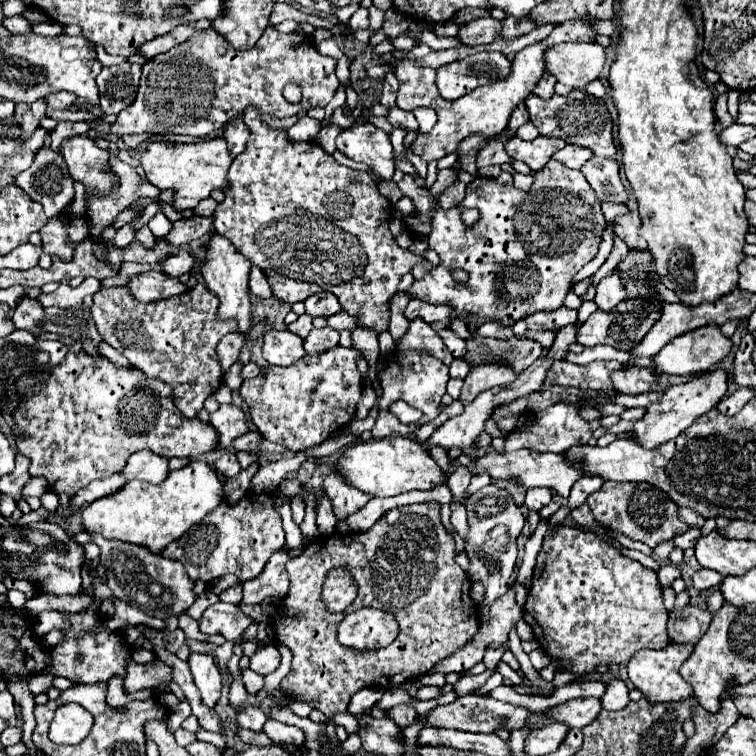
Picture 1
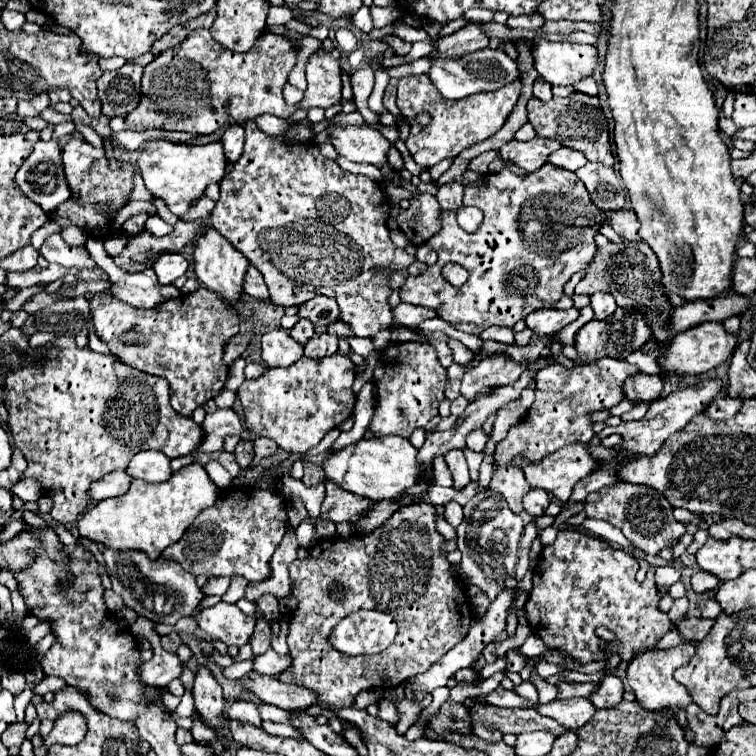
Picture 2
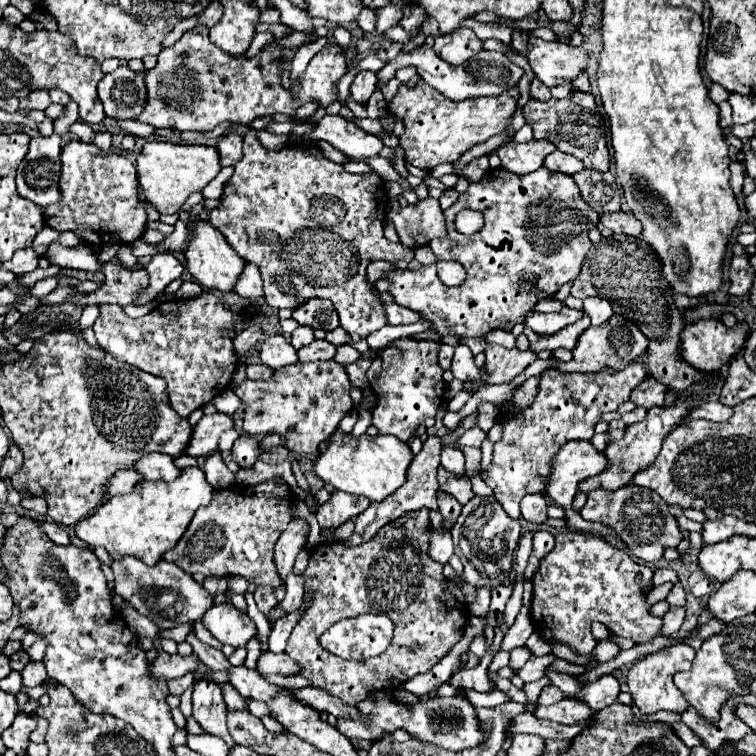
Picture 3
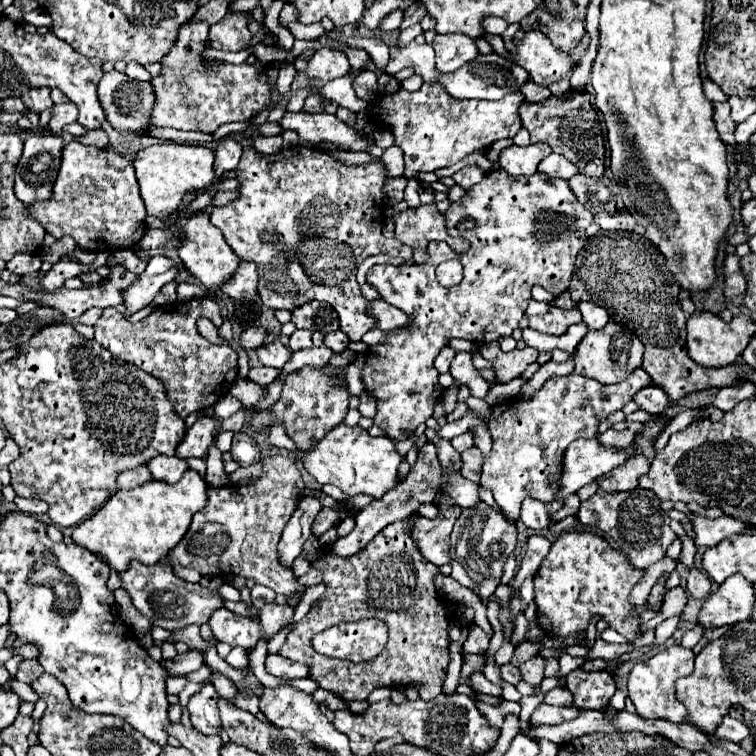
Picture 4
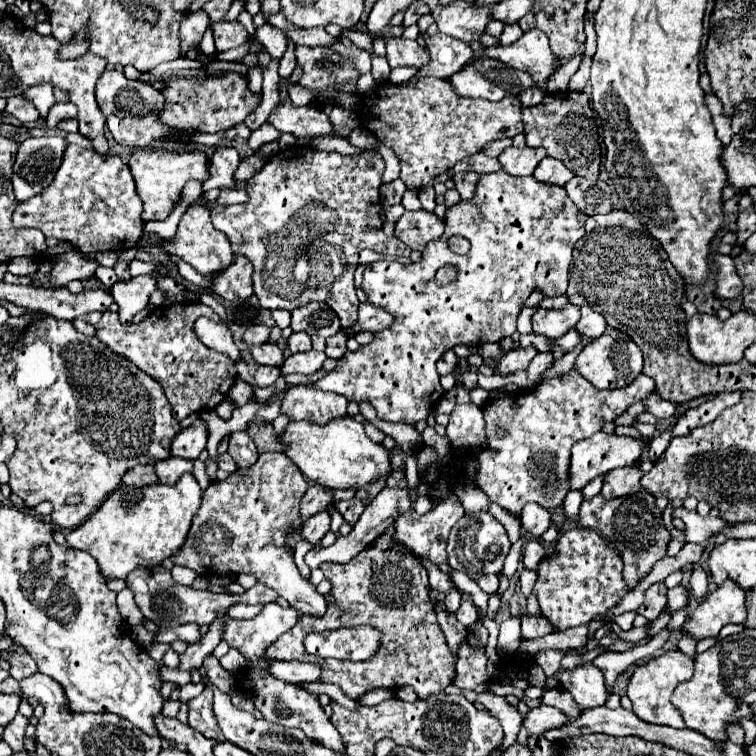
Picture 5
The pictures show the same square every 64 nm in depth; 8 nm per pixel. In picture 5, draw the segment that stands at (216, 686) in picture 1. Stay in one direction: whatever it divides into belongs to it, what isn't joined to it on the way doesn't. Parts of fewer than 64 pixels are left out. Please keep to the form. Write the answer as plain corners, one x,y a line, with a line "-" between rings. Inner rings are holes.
204,688
204,692
196,698
192,698
188,702
188,708
190,708
190,718
188,718
188,724
204,734
206,738
214,738
218,742
224,740
218,724
216,724
216,716
214,716
214,710
212,710
212,690
210,688

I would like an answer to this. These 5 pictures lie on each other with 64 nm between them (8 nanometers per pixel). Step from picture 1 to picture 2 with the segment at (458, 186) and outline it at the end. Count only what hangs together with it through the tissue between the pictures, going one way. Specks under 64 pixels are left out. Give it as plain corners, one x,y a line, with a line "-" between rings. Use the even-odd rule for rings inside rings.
460,182
444,184
444,186
440,186
440,190
436,194
442,210
458,210
458,208
462,208
462,196
464,196
464,186

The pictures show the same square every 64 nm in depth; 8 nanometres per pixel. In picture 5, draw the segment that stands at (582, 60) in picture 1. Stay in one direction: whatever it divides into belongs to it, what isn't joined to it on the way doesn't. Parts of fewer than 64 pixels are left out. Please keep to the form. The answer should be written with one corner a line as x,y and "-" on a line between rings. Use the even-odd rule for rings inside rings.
538,28
524,32
510,46
486,48
484,54
476,54
474,58
478,58
478,56
496,58
496,60
500,60
512,68
528,72
536,86
548,82
554,76
554,72
562,66
558,56
550,50
548,36

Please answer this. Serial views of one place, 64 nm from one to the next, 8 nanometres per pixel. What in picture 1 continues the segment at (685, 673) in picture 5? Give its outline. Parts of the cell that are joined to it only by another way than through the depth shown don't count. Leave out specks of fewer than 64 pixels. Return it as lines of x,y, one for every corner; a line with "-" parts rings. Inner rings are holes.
668,644
662,650
638,650
628,662
628,678
650,702
678,702
692,696
692,686
680,676
680,666
688,656
690,646
680,644

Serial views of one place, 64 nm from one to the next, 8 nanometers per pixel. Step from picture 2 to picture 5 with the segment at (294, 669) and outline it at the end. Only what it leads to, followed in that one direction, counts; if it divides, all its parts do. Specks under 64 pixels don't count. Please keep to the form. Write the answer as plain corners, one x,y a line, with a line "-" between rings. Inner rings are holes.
390,526
384,534
376,538
376,542
372,542
346,564
322,564
320,570
332,582
330,596
336,600
328,602
328,610
324,616
302,616
292,630
280,636
266,650
266,656
278,660
300,660
318,664
322,668
320,682
338,684
342,692
352,700
360,700
366,692
374,688
400,686
412,686
418,698
426,700
432,694
438,694
446,686
450,686
456,676
454,660
448,650
444,632
436,622
434,604
430,604
428,570
410,548
394,540
394,532
396,528
-
358,624
372,624
384,634
380,650
368,662
348,662
336,658
326,660
308,654
304,648
304,638
310,632

